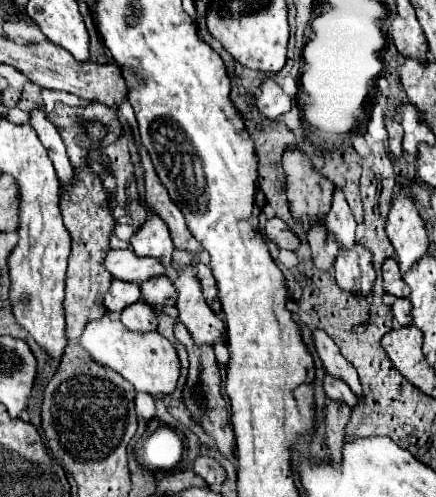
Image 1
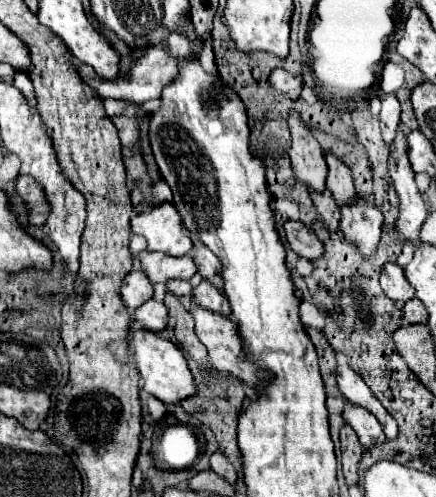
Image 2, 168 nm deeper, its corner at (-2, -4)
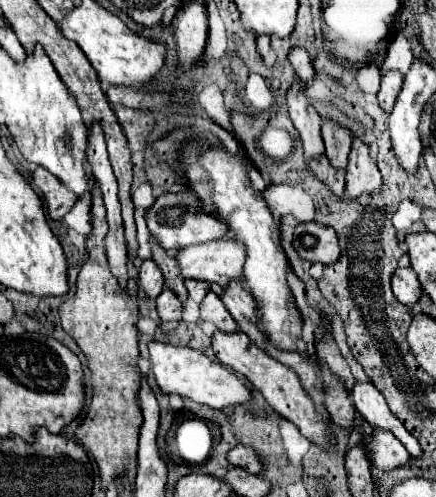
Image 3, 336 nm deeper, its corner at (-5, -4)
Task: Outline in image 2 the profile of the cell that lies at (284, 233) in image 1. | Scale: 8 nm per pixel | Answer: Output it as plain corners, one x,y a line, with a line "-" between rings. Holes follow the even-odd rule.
286,221
284,223
284,233
286,233
286,241
290,245
290,249
304,259
318,259
324,251
322,243
318,241
318,237
306,229
300,221

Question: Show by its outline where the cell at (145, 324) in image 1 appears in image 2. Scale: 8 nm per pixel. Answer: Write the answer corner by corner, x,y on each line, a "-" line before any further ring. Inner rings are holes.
150,299
144,305
140,305
136,311
132,311
132,319
138,321
146,331
158,333
168,325
168,311
164,303

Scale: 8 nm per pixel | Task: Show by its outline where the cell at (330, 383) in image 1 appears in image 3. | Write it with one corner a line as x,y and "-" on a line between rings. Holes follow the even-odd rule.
375,429
373,439
365,437
365,443
369,443
371,461
379,471
393,471
411,461
411,455
403,447
403,443
397,441
389,431

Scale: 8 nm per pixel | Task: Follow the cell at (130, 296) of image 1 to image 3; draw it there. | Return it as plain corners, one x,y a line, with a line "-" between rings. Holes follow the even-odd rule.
153,259
143,261
141,271
139,271
139,283
141,283
143,291
149,297
159,297
161,295
165,279
163,279
163,273
161,273
161,269
157,267
157,263

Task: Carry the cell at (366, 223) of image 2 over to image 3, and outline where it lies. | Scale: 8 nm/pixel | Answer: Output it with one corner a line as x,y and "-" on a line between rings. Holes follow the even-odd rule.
353,137
353,147
345,171
347,171
345,193
349,199
357,199
357,195
361,193
373,193
381,189
379,167
369,153
369,145
365,145
359,137

